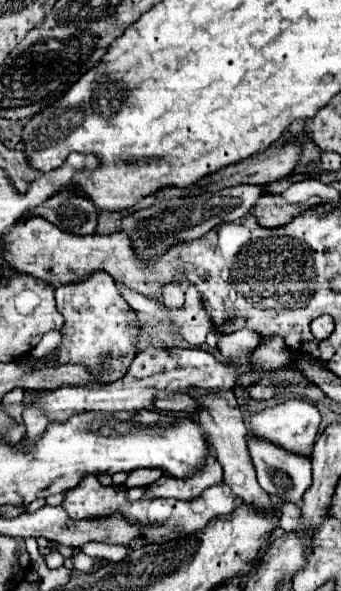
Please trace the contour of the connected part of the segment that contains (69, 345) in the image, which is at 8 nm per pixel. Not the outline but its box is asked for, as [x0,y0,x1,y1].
[55,271,139,383]

